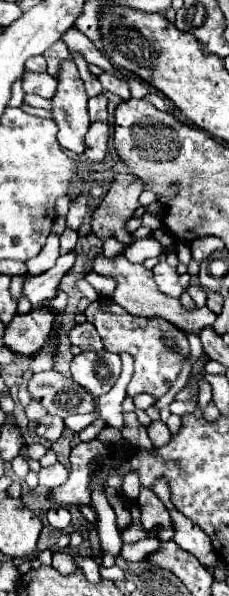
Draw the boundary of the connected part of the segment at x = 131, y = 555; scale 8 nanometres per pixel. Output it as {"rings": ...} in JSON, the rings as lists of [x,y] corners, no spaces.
{"rings":[[[150,538],[150,540],[144,540],[144,542],[136,542],[132,546],[122,546],[120,556],[126,560],[126,562],[140,562],[142,558],[146,558],[146,554],[150,554],[152,550],[156,550],[160,542],[156,538]]]}

